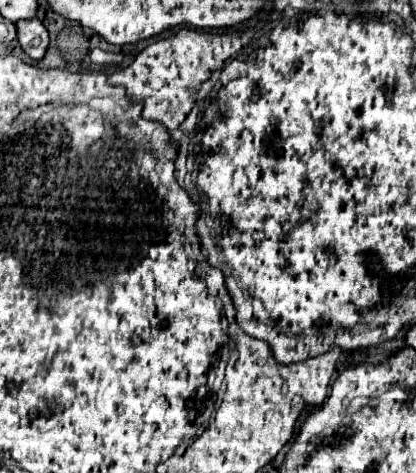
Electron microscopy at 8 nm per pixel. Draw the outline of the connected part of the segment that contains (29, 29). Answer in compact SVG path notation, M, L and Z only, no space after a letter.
M34 17L34 19L18 21L16 27L18 27L18 43L24 49L24 53L32 59L42 59L48 49L46 25L38 17Z

